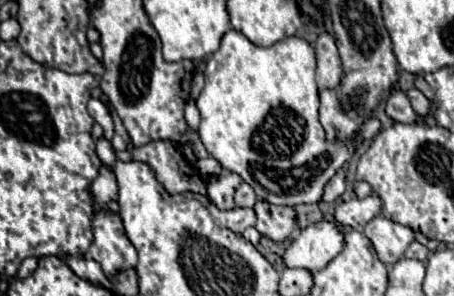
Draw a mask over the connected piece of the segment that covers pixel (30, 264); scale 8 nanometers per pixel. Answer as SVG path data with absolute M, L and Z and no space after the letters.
M28 257L28 259L24 259L22 265L20 265L20 269L18 269L18 273L16 273L16 279L18 277L28 277L28 273L34 273L38 261L40 261L40 257Z

